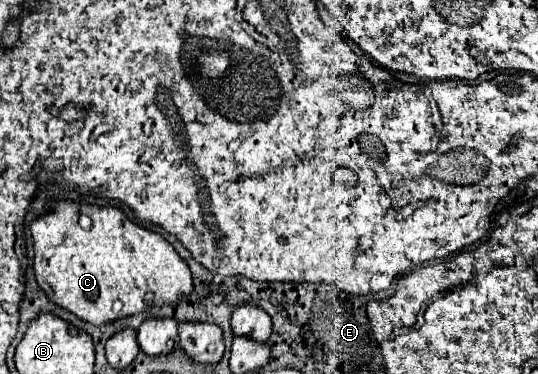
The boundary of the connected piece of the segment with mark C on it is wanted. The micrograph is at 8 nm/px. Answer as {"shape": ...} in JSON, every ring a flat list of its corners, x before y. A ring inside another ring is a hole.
{"shape":[[70,199,54,201,50,209,36,217,30,223,32,239,34,239,34,271,36,271,36,281,46,295,72,311,76,317,100,325,108,323,126,315,140,313,144,309,144,295,148,291,154,293,154,303,164,305,164,303,176,303,182,295,188,295,192,291,192,275,184,259,174,251,174,247,154,231,148,231,146,227,134,223,124,215,122,209,118,207,100,207,100,205,90,205,90,203,78,203],[88,215,92,219,92,229,84,231,78,225,78,217]]}

